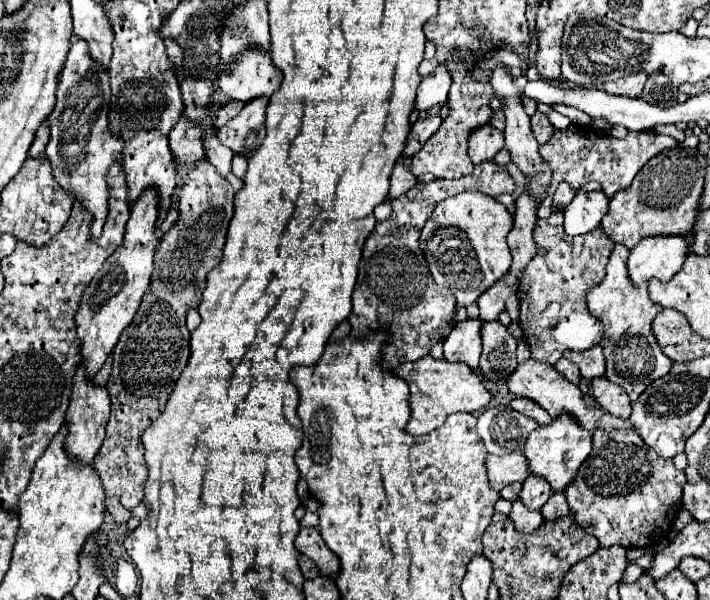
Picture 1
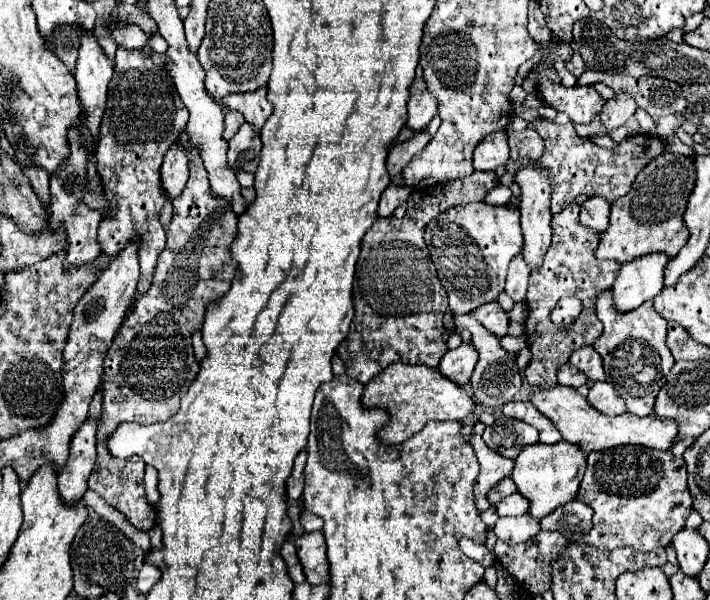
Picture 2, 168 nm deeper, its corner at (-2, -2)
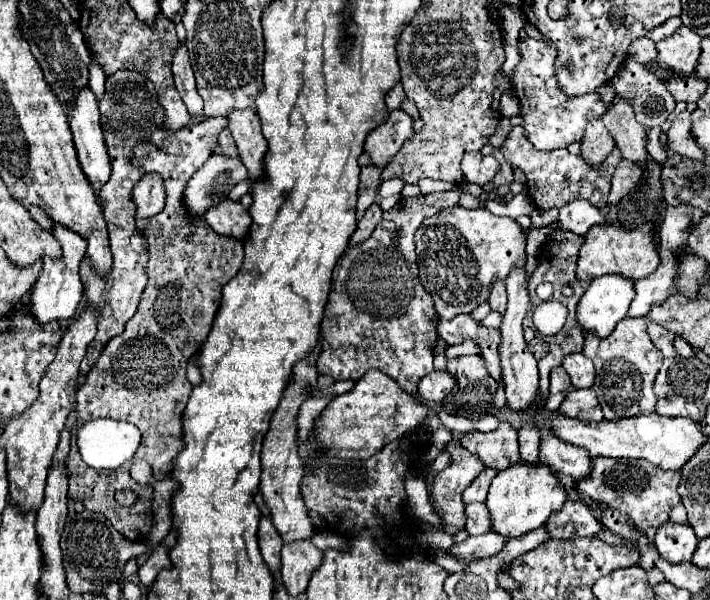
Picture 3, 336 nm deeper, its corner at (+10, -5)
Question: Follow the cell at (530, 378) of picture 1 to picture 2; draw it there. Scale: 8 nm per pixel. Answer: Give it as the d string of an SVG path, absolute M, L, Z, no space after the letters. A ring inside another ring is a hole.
M562 385L544 389L544 391L536 389L536 391L532 391L530 401L542 415L546 415L556 425L556 429L562 433L564 441L578 445L586 453L604 451L604 449L612 449L612 447L620 447L620 445L644 445L650 449L668 451L668 449L672 449L672 445L678 437L678 425L674 419L658 417L656 413L646 415L646 417L636 417L632 413L622 413L622 415L614 415L614 417L602 415L600 411L592 409L582 395L578 395L574 389L568 389Z

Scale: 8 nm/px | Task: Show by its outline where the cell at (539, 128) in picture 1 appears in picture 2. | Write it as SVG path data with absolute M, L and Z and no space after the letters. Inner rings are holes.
M524 129L522 133L514 133L508 137L510 147L510 159L506 163L506 173L516 175L518 167L530 161L538 161L540 153L544 149L544 143L540 141L538 133L532 129Z

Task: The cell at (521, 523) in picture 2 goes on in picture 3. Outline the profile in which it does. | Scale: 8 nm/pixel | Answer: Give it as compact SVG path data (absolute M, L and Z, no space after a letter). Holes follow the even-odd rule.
M486 532L484 536L468 536L468 540L454 544L450 552L460 560L476 560L476 558L488 558L500 552L504 548L504 536L496 536L496 532Z

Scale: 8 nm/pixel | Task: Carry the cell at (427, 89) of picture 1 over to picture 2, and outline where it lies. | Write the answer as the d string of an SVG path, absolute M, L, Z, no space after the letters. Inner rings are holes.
M424 91L420 95L412 95L408 101L408 121L406 129L412 133L424 131L424 127L430 123L430 119L436 115L436 99Z

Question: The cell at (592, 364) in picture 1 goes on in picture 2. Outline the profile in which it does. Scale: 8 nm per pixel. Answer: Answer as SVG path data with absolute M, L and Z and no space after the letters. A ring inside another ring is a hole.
M580 347L578 351L574 351L570 357L570 363L574 367L578 367L590 381L604 381L606 379L600 355L592 347Z

